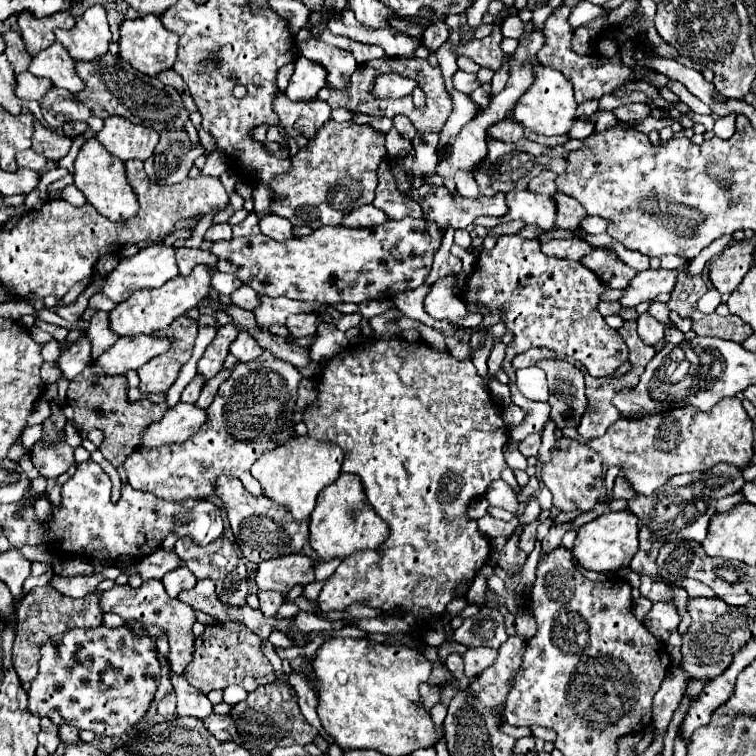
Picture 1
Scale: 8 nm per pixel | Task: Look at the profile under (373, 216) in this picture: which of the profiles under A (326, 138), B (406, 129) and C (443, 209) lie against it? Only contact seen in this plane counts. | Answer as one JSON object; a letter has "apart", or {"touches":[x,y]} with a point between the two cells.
{"A":{"touches":[354,210]},"B":"apart","C":"apart"}

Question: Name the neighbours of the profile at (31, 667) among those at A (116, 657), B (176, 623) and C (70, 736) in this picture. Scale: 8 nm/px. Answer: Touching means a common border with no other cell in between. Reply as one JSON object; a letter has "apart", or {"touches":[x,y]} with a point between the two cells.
{"A":{"touches":[58,634]},"B":{"touches":[99,603]},"C":"apart"}

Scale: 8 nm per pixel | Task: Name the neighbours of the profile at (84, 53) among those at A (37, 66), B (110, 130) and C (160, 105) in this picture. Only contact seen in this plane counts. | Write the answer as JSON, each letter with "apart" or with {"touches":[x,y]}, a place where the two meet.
{"A":{"touches":[66,50]},"B":"apart","C":{"touches":[93,60]}}

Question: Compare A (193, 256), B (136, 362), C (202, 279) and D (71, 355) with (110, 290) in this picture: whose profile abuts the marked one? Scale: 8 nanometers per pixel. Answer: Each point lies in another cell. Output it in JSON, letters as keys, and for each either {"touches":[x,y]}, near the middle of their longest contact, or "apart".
{"A":{"touches":[176,261]},"B":"apart","C":{"touches":[148,287]},"D":"apart"}

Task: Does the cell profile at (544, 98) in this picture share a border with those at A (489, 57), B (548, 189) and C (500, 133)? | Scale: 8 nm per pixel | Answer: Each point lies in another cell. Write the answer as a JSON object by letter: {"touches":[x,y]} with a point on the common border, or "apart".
{"A":"apart","B":"apart","C":{"touches":[518,122]}}

